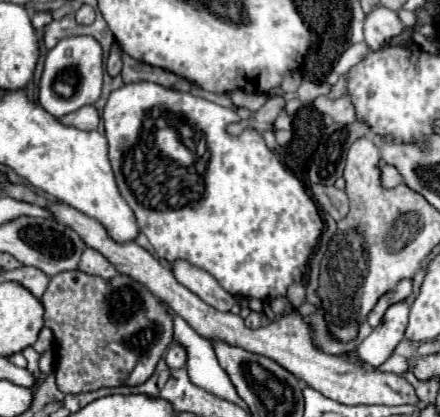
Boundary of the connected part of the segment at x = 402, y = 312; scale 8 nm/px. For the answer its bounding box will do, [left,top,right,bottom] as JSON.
[356,301,410,367]

